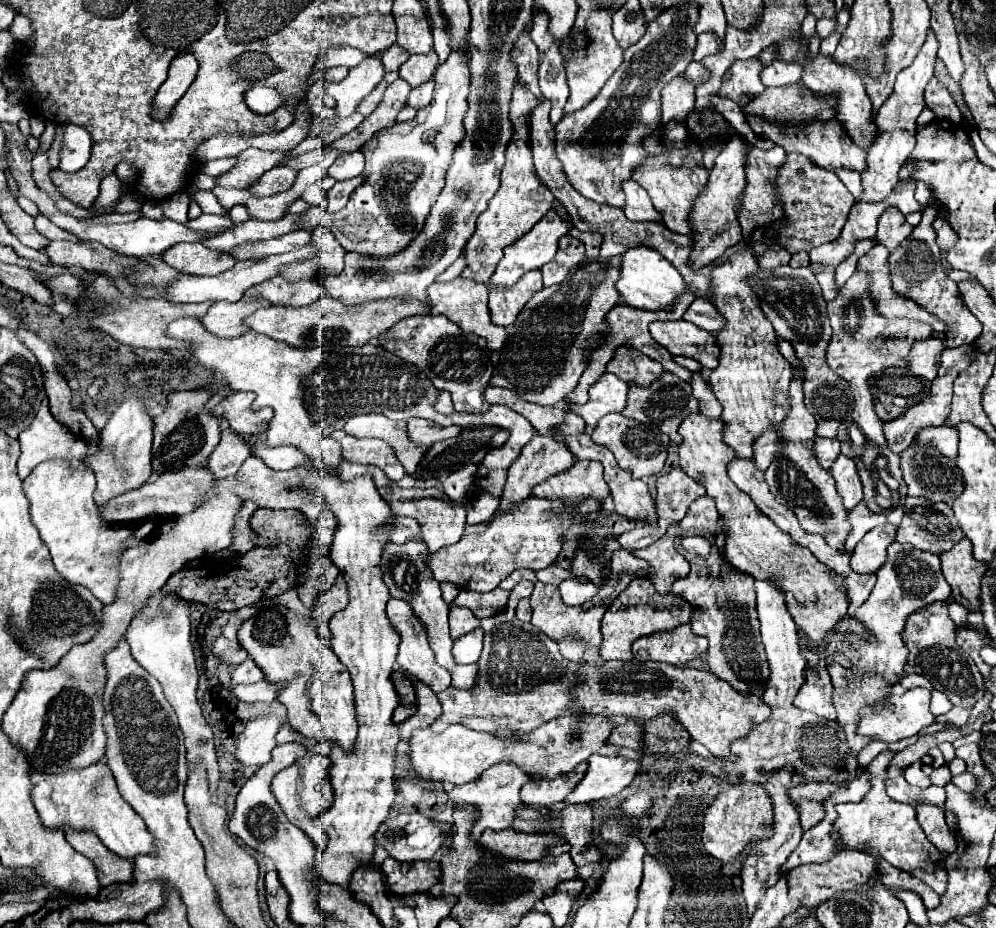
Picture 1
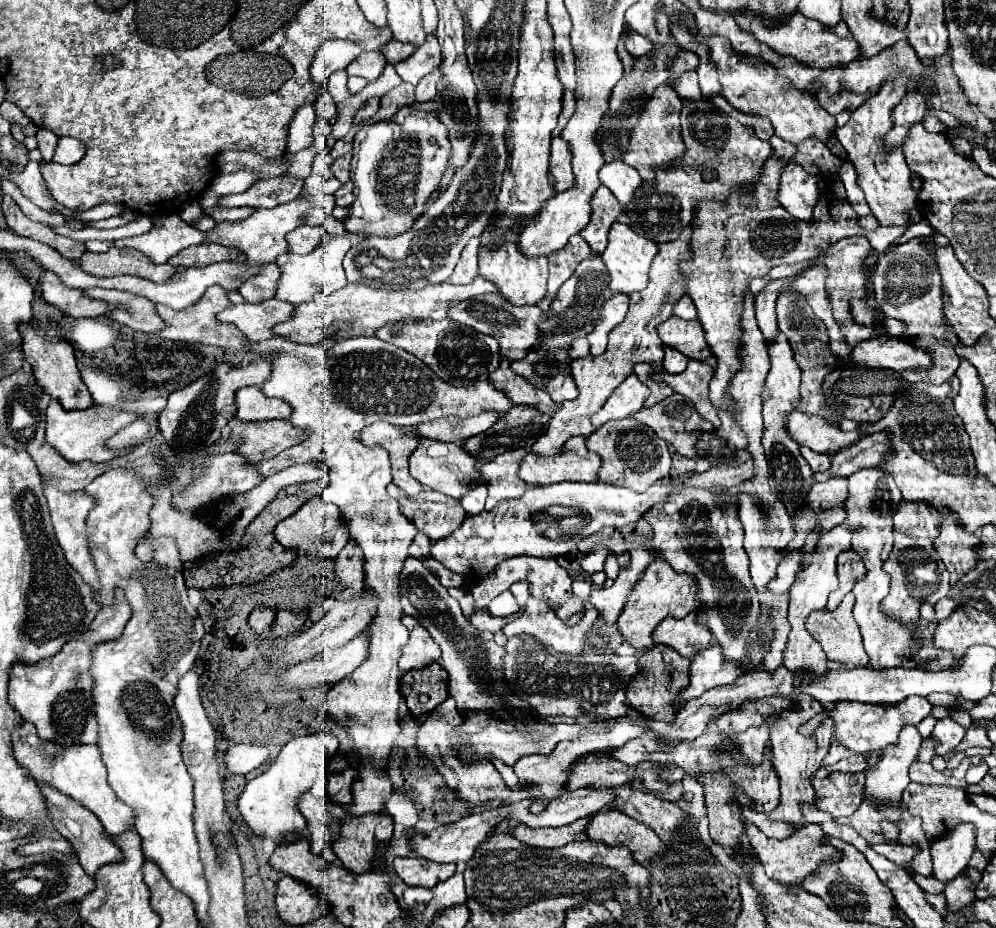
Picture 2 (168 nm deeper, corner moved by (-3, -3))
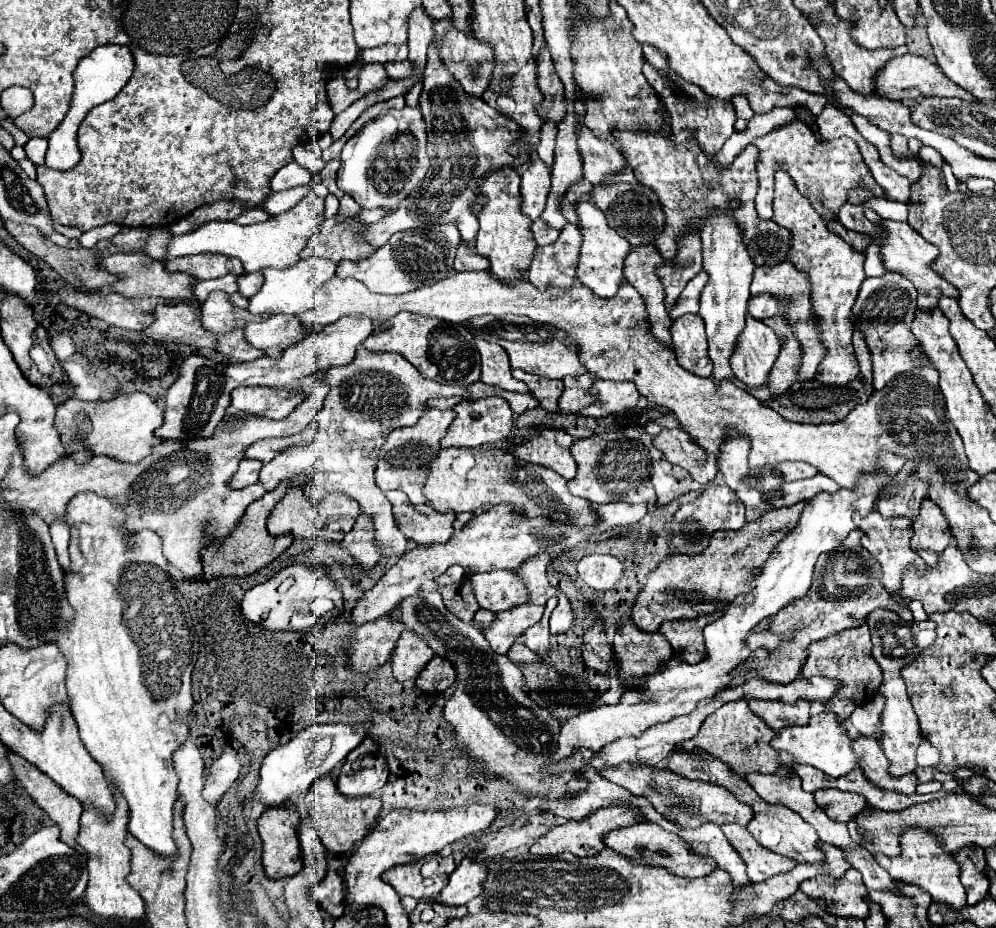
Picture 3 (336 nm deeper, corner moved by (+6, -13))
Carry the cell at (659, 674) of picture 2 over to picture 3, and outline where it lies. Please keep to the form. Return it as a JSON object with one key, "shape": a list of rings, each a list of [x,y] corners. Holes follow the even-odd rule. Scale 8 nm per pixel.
{"shape":[[[632,619],[618,621],[614,637],[614,653],[618,659],[620,681],[656,673],[672,659],[672,647],[664,635],[644,635]]]}

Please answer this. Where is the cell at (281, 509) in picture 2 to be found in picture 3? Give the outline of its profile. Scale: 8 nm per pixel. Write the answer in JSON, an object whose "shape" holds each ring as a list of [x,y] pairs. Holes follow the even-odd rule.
{"shape":[[[280,485],[278,489],[266,493],[262,499],[256,499],[248,511],[244,511],[244,515],[240,517],[240,523],[236,525],[236,529],[232,529],[232,535],[228,535],[228,539],[224,541],[208,543],[201,551],[200,559],[202,559],[202,569],[204,575],[202,579],[212,579],[212,577],[220,577],[220,575],[250,575],[262,567],[266,567],[270,561],[274,561],[282,551],[286,551],[292,545],[292,535],[268,535],[266,529],[266,519],[270,515],[270,511],[276,507],[276,503],[284,497],[288,485]]]}

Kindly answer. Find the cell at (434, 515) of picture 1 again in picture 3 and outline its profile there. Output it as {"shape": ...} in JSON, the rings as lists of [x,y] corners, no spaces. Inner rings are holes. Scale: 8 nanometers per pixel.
{"shape":[[[428,509],[428,513],[418,515],[418,521],[410,521],[408,527],[404,525],[402,531],[408,539],[412,539],[418,545],[446,543],[454,531],[454,525],[452,525],[454,519],[456,519],[456,515],[452,511],[438,513],[434,509]]]}

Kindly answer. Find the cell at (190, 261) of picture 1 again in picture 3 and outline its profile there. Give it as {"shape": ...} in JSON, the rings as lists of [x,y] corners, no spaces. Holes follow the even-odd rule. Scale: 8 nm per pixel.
{"shape":[[[198,253],[198,255],[186,255],[186,257],[176,257],[172,261],[166,261],[168,271],[184,271],[192,275],[194,279],[218,279],[228,273],[232,275],[242,275],[242,263],[234,257],[228,255],[208,255],[208,253]]]}

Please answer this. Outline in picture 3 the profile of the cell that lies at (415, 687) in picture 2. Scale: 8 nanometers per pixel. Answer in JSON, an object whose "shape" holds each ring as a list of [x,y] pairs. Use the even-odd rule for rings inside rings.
{"shape":[[[434,657],[434,659],[426,665],[426,669],[418,675],[416,685],[418,685],[420,689],[436,695],[436,693],[446,691],[454,681],[456,681],[456,671],[454,671],[452,663],[448,663],[448,659]]]}

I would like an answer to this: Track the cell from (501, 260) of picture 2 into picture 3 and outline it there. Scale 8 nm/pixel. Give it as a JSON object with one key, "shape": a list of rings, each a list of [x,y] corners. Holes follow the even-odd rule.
{"shape":[[[512,167],[494,169],[482,179],[478,189],[486,197],[486,205],[478,213],[480,231],[476,237],[476,251],[490,259],[488,271],[496,279],[514,283],[516,279],[524,277],[524,271],[528,271],[536,249],[536,241],[530,233],[532,221],[520,213],[520,173]]]}

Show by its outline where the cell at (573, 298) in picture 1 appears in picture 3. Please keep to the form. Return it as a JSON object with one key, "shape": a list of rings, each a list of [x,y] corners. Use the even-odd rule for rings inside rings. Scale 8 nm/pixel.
{"shape":[[[520,369],[514,371],[514,377],[528,385],[530,393],[540,401],[540,407],[544,407],[550,413],[558,411],[558,399],[560,399],[562,389],[564,389],[562,381],[546,379],[546,377],[532,375],[532,373],[526,373],[526,371],[520,371]]]}

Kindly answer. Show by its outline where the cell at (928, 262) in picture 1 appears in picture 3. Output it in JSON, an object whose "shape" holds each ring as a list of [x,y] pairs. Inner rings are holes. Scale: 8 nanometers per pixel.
{"shape":[[[886,273],[884,277],[868,277],[862,283],[856,299],[860,299],[860,331],[864,333],[866,345],[872,355],[872,387],[880,391],[898,373],[920,365],[918,359],[908,355],[908,351],[918,345],[916,337],[910,331],[910,323],[916,311],[916,287],[898,273]]]}

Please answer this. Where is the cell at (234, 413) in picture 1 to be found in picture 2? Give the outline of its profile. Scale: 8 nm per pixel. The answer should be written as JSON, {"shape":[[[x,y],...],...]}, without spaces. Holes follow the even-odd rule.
{"shape":[[[243,387],[235,393],[237,401],[237,419],[247,423],[289,419],[291,407],[281,399],[265,397],[257,387]]]}

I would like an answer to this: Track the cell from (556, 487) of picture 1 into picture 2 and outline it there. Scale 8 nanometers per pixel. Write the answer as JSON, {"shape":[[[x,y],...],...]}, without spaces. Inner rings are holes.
{"shape":[[[573,437],[561,455],[553,457],[537,457],[527,453],[519,477],[535,487],[545,487],[561,481],[583,481],[583,483],[597,483],[601,469],[601,457],[589,451],[583,437]]]}

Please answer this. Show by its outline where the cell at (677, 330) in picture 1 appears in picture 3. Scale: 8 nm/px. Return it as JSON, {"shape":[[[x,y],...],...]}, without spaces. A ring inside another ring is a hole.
{"shape":[[[684,315],[674,319],[670,331],[678,363],[700,377],[710,377],[712,361],[708,359],[708,341],[700,315]]]}

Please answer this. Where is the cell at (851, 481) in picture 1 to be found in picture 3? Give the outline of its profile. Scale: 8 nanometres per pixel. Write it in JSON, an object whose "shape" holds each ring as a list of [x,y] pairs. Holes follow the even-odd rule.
{"shape":[[[802,503],[792,507],[780,507],[766,511],[760,519],[746,523],[738,531],[714,531],[708,537],[708,547],[700,553],[670,553],[656,571],[648,575],[648,583],[638,595],[638,601],[632,609],[632,621],[636,627],[648,633],[656,633],[662,621],[676,621],[680,617],[696,617],[698,613],[716,613],[724,611],[724,607],[740,593],[746,593],[754,589],[754,575],[752,571],[762,567],[768,553],[782,541],[782,537],[792,531],[800,519]],[[672,589],[678,591],[704,591],[710,601],[704,601],[700,605],[684,603],[684,599],[672,599]]]}

